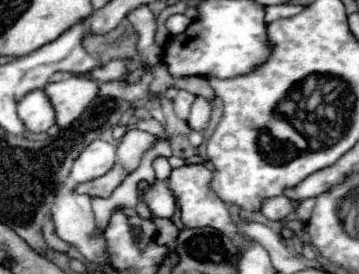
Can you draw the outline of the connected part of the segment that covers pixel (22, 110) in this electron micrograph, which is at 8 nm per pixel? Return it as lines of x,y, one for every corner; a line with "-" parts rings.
35,89
27,93
17,105
19,117
25,123
27,131
41,133
47,131
55,123
55,109
43,89

